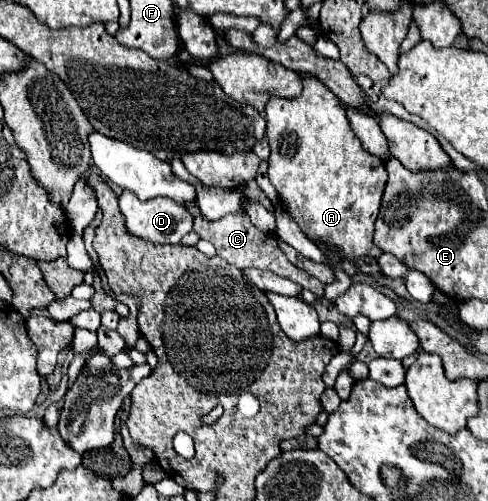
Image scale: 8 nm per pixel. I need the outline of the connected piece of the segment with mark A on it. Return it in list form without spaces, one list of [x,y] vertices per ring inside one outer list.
[[[303,77],[303,93],[295,99],[279,99],[271,97],[265,107],[267,119],[267,139],[271,147],[269,155],[269,181],[277,189],[283,209],[289,217],[301,227],[301,231],[311,241],[323,241],[329,247],[335,247],[345,259],[373,257],[379,259],[381,249],[373,245],[373,225],[379,215],[383,185],[387,181],[385,165],[381,165],[379,157],[373,157],[363,149],[361,141],[347,125],[347,117],[343,117],[343,107],[339,99],[317,79]]]

